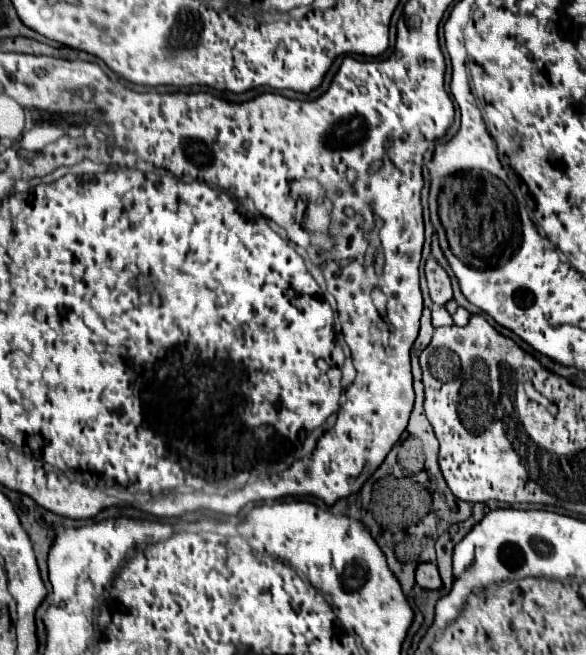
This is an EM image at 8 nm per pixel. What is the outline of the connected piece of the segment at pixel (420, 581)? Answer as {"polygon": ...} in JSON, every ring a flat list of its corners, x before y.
{"polygon":[[420,564,416,568,416,584,424,590,440,590,442,588,442,580,438,574,438,568,434,564]]}

